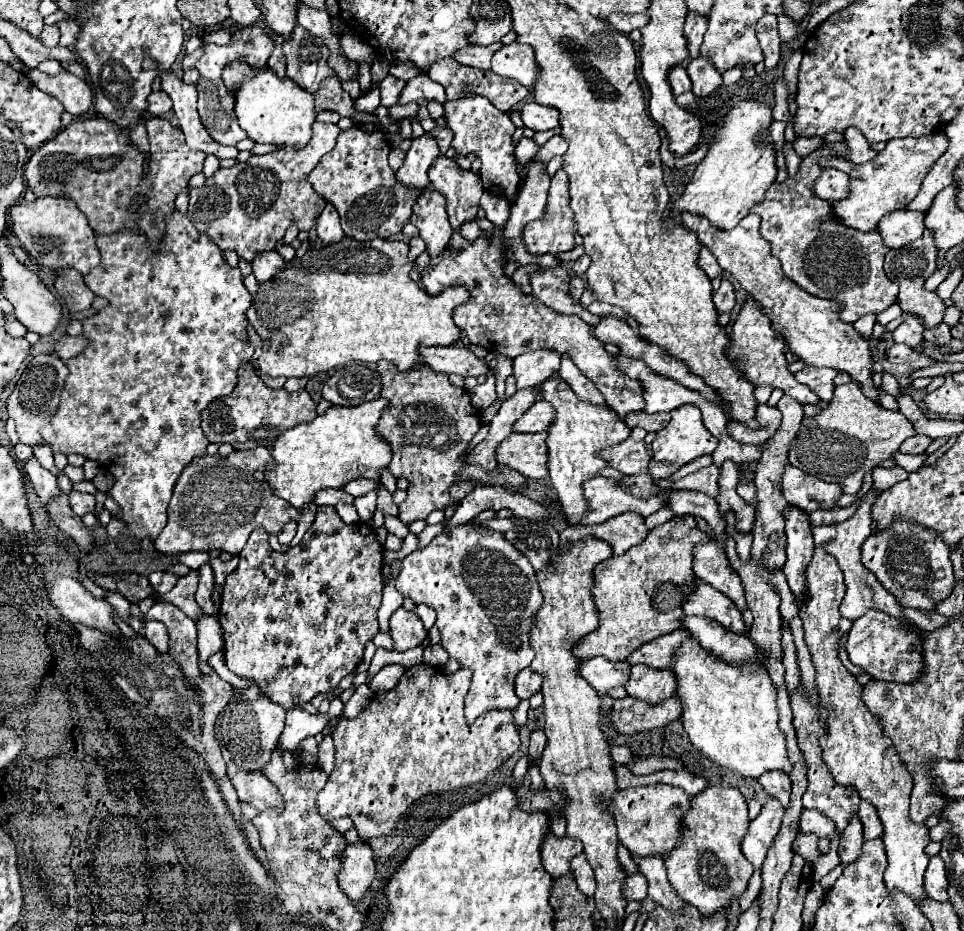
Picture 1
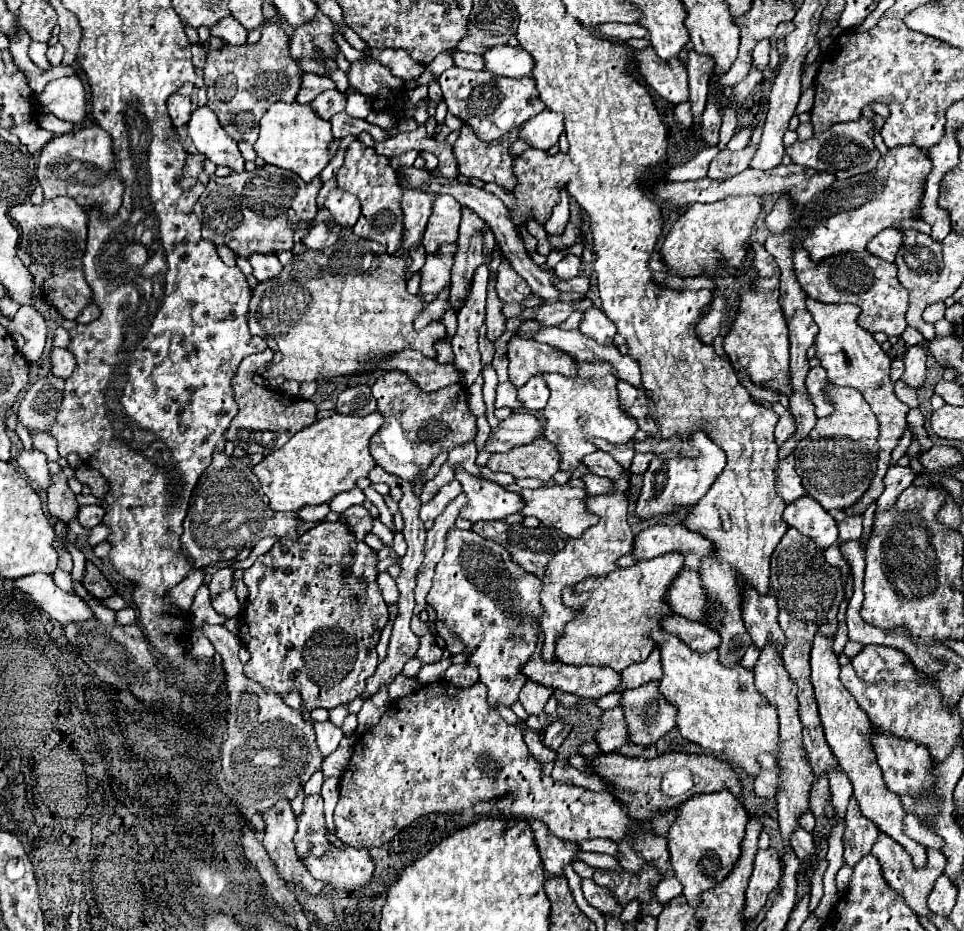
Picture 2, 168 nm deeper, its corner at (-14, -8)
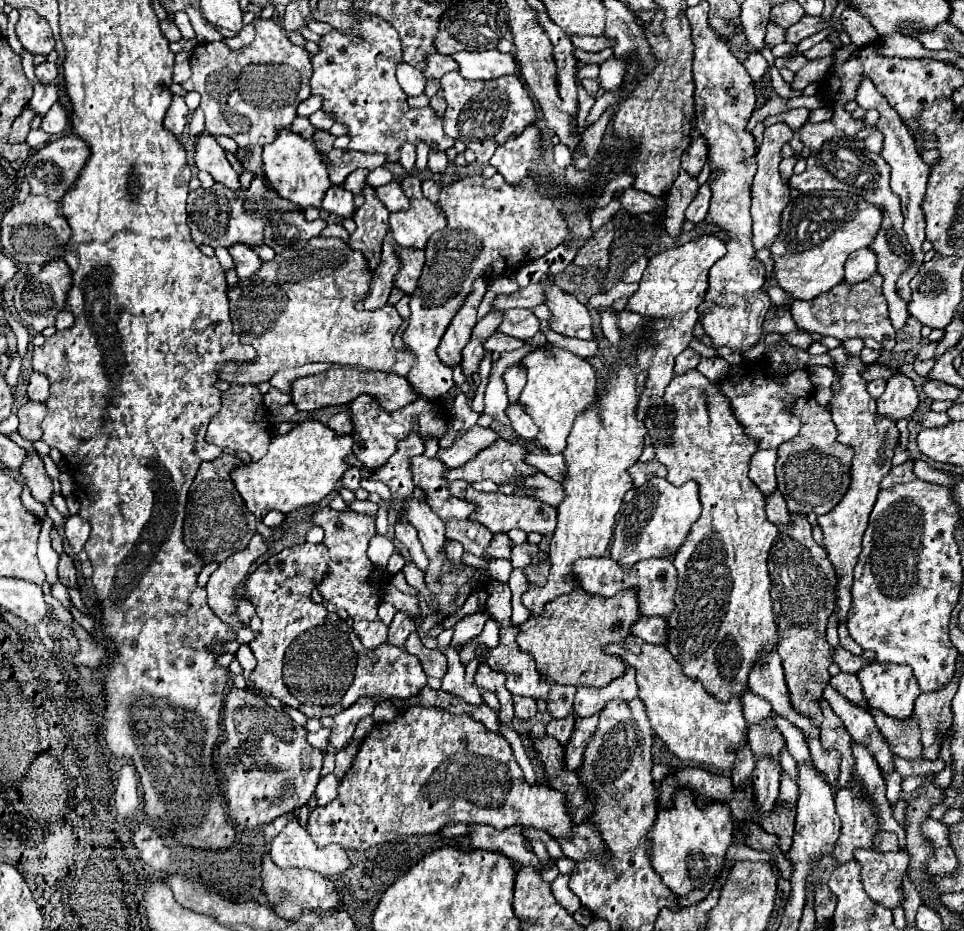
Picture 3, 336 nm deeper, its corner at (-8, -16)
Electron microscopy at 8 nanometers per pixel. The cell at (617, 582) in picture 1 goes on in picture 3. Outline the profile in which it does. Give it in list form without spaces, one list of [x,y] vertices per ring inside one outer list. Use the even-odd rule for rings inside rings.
[[[578,588],[572,594],[558,596],[556,600],[546,604],[540,616],[528,618],[520,626],[522,632],[516,642],[522,650],[534,656],[538,670],[548,680],[566,686],[602,688],[610,684],[616,676],[622,676],[626,672],[624,660],[620,660],[620,656],[606,654],[604,648],[630,636],[630,628],[638,618],[640,608],[636,604],[636,592],[632,592],[632,588],[610,598],[592,596]]]

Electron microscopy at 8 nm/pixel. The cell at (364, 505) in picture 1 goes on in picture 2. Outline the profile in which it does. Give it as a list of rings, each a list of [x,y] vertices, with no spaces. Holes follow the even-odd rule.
[[[352,488],[352,490],[346,490],[346,492],[340,492],[332,502],[330,502],[330,508],[332,512],[344,512],[346,508],[354,506],[354,504],[360,504],[364,502],[364,494],[360,488]]]

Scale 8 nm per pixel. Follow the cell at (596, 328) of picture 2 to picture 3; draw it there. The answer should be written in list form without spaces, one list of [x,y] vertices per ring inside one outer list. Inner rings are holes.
[[[552,286],[546,290],[546,306],[552,312],[552,330],[565,336],[581,340],[592,340],[592,319],[588,308],[580,304],[572,294],[562,292],[558,286]]]

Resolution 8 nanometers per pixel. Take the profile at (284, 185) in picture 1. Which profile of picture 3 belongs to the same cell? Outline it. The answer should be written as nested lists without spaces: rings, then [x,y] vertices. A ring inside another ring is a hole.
[[[256,176],[250,188],[224,188],[224,184],[216,182],[212,188],[192,190],[188,196],[188,226],[192,230],[192,240],[200,244],[208,244],[212,248],[232,244],[246,244],[250,248],[264,244],[264,228],[272,218],[276,208],[296,208],[290,200],[280,198],[280,194],[268,186],[266,176]]]

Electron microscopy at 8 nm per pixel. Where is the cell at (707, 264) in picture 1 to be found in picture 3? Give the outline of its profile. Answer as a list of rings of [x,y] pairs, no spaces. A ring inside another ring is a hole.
[[[638,258],[632,266],[628,266],[622,274],[622,282],[638,282],[642,278],[642,272],[648,264],[648,258]]]

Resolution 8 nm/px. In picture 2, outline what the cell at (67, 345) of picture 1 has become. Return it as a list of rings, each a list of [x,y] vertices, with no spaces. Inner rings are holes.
[[[64,348],[50,350],[50,374],[56,378],[68,378],[74,372],[74,354]]]

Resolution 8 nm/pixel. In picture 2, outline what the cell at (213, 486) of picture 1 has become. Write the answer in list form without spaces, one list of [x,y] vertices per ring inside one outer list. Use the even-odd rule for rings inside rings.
[[[216,452],[212,464],[202,472],[190,498],[182,534],[182,552],[192,558],[194,568],[232,560],[242,548],[254,548],[256,542],[266,536],[298,538],[296,526],[302,524],[302,520],[296,518],[296,512],[274,512],[266,504],[266,496],[262,496],[252,466],[254,464],[248,456],[236,458]]]

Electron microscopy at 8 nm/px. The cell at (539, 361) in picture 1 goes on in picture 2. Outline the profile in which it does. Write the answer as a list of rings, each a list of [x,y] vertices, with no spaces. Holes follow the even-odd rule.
[[[534,376],[534,380],[526,382],[522,388],[518,388],[518,400],[526,410],[542,410],[548,402],[548,388],[542,376]]]

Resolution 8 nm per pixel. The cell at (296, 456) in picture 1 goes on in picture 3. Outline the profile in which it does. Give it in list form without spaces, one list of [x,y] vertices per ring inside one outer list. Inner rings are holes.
[[[300,422],[288,434],[274,438],[262,460],[236,468],[232,472],[232,480],[240,496],[246,500],[248,510],[256,518],[264,518],[270,510],[288,514],[292,510],[322,502],[342,480],[344,472],[352,468],[346,462],[350,454],[352,434],[336,436],[336,432],[320,422]]]

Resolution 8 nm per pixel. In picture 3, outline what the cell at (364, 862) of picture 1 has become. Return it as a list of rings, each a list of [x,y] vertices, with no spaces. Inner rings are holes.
[[[290,820],[270,842],[270,856],[278,868],[308,868],[322,876],[338,876],[350,868],[350,858],[340,844],[318,848],[298,820]]]

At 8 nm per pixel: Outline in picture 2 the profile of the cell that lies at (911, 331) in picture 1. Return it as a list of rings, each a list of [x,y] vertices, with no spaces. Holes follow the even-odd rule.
[[[912,346],[904,356],[904,374],[900,378],[908,388],[924,388],[926,382],[926,348]]]

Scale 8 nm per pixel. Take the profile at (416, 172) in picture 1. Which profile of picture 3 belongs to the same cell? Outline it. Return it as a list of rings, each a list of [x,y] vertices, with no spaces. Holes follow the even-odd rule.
[[[388,230],[388,234],[384,236],[384,246],[382,246],[382,262],[374,270],[374,278],[370,282],[370,294],[362,304],[356,304],[356,308],[362,308],[362,310],[382,308],[390,296],[398,270],[400,270],[400,258],[396,256],[394,236]]]

